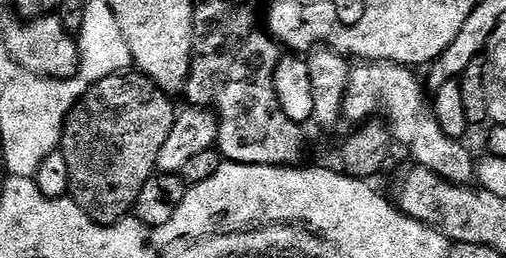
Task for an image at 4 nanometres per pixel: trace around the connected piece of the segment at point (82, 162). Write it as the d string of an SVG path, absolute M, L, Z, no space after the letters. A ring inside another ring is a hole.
M141 72L113 74L97 82L77 104L62 128L60 153L68 160L70 177L69 197L84 213L100 226L113 226L121 222L133 211L136 196L148 180L153 178L158 168L160 148L168 141L168 132L176 117L176 109L171 95L166 94L150 78Z

